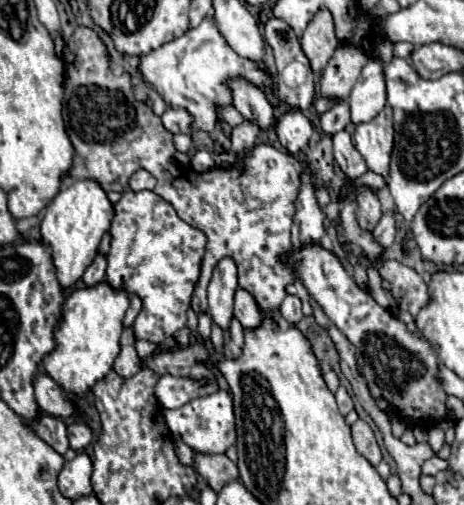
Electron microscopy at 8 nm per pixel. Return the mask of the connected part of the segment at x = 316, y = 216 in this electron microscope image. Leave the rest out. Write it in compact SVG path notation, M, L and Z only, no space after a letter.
M302 173L302 185L298 187L298 205L292 221L292 245L294 249L300 249L308 243L320 241L324 231L324 213L314 197L314 185L312 175Z

